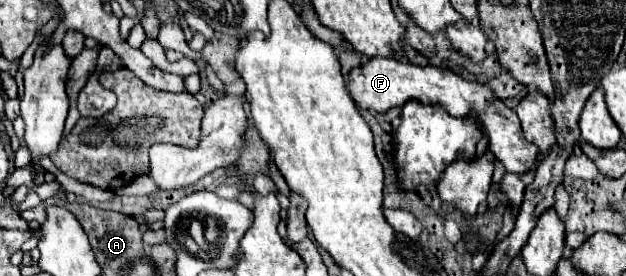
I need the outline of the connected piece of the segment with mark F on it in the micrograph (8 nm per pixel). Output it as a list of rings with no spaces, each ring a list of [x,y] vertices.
[[[373,57],[367,65],[357,67],[349,73],[347,89],[359,107],[377,113],[385,113],[393,107],[405,105],[409,99],[415,99],[423,105],[439,105],[451,117],[475,117],[481,123],[481,131],[489,141],[489,151],[495,155],[497,161],[505,165],[509,173],[525,175],[539,155],[537,147],[523,137],[519,117],[513,109],[505,107],[503,101],[497,99],[487,85],[465,81],[449,69],[435,65],[415,67],[411,63],[401,63],[391,57]]]

